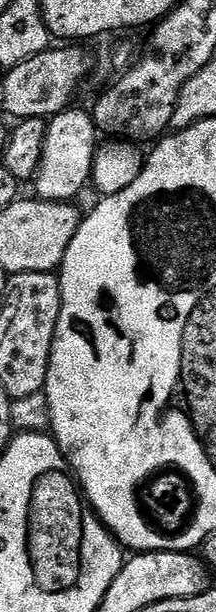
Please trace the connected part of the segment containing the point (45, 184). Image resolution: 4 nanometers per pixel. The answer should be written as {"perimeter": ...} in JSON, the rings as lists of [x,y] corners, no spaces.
{"perimeter":[[[72,106],[47,120],[47,133],[43,143],[43,153],[38,170],[33,177],[34,195],[40,200],[71,202],[76,199],[83,187],[89,184],[91,168],[97,149],[97,129],[90,111],[82,112]]]}

